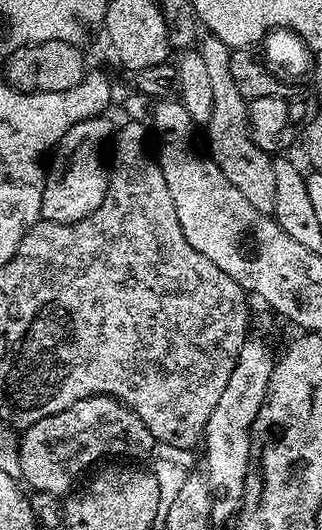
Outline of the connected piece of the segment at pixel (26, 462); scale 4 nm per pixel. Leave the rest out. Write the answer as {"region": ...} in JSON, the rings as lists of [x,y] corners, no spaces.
{"region":[[[91,395],[66,409],[62,413],[54,413],[50,417],[42,417],[42,421],[34,421],[34,425],[23,428],[19,436],[20,461],[23,482],[32,486],[33,492],[41,491],[57,497],[64,497],[73,490],[72,487],[80,479],[80,474],[87,467],[95,468],[99,459],[108,459],[111,455],[121,455],[124,461],[144,461],[157,446],[155,437],[142,425],[142,417],[134,413],[124,403],[111,399],[109,395]]]}

